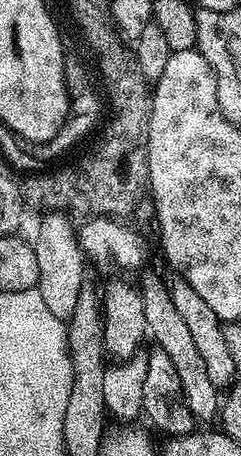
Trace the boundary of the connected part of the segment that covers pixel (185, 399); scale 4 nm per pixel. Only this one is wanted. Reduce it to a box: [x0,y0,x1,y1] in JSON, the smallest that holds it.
[139,278,222,421]

